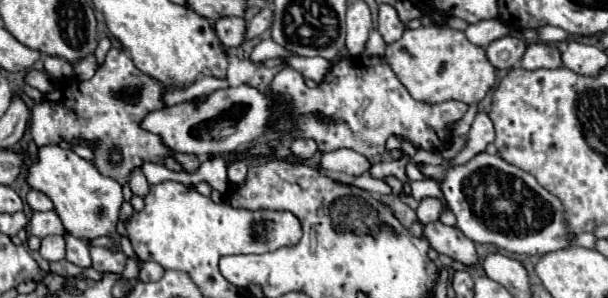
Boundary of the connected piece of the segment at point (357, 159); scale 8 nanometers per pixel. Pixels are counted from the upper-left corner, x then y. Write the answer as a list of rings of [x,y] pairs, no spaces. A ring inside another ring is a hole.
[[[336,149],[336,151],[322,155],[320,169],[322,171],[338,171],[338,173],[346,173],[350,177],[358,177],[370,169],[370,161],[352,149]]]

